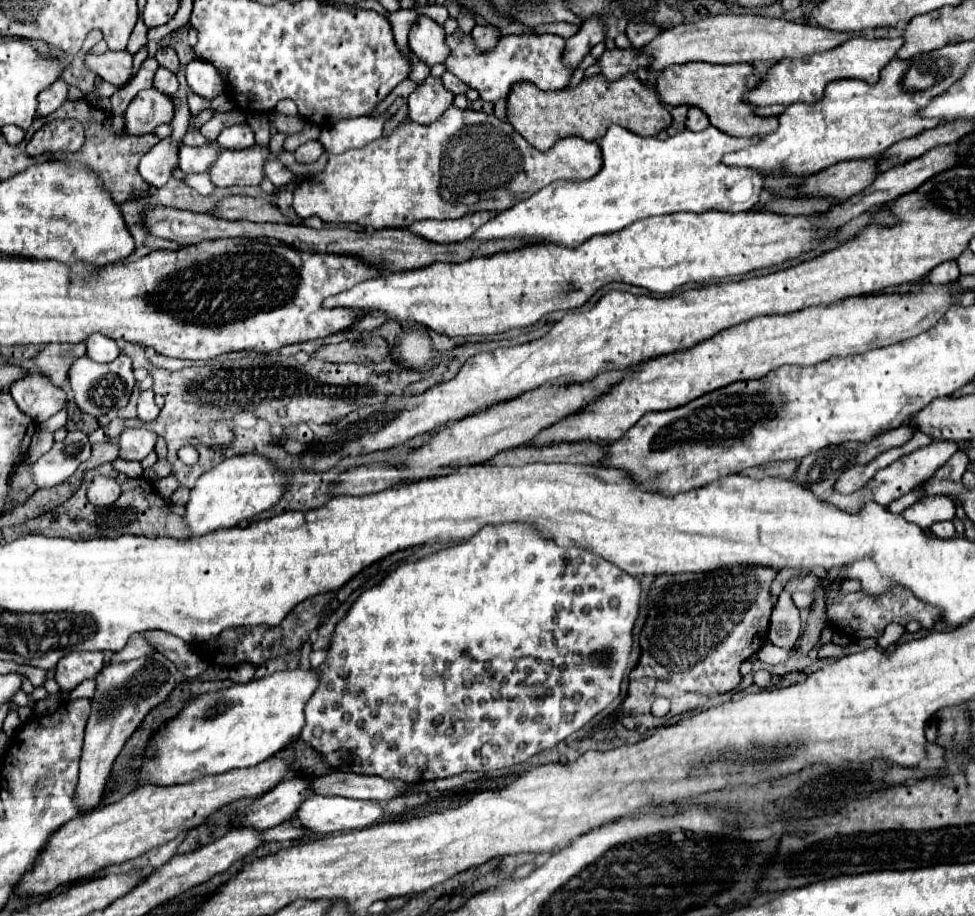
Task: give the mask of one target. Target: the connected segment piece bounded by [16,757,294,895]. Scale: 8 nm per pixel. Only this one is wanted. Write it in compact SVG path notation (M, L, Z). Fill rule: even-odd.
M272 757L250 769L234 769L216 777L204 777L182 785L138 785L120 801L96 807L94 811L62 825L62 829L58 829L54 837L50 837L50 843L46 843L42 849L32 871L22 877L16 893L48 895L60 885L88 879L108 865L136 859L142 853L172 841L180 833L196 829L198 825L206 823L208 817L218 809L234 801L262 797L290 773L294 773L292 763L280 757Z

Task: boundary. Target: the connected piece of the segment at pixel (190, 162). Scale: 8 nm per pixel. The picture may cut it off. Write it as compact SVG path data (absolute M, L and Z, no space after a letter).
M208 143L202 147L186 147L182 145L178 157L180 157L180 169L184 173L204 173L216 159L218 145Z

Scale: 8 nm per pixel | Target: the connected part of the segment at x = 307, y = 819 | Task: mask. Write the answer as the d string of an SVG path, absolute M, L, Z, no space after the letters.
M310 795L294 815L294 821L314 833L338 833L366 829L386 817L386 809L374 801Z

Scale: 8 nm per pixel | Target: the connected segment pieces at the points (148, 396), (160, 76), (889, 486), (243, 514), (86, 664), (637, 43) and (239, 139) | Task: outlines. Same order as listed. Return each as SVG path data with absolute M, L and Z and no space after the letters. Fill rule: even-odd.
M152 389L142 391L140 399L138 399L138 419L140 421L154 421L158 417L158 413L160 413L160 409L154 403L154 391Z
M160 67L160 69L156 71L156 77L154 77L154 87L156 87L158 91L166 93L168 97L172 97L172 95L178 91L178 79L176 79L176 75L174 75L172 71Z
M934 441L932 445L920 447L920 449L912 451L910 455L904 455L904 457L900 457L898 461L890 463L888 467L880 469L880 471L878 471L862 489L858 489L856 493L840 495L840 493L834 491L826 501L832 503L832 505L836 505L836 507L840 507L840 509L844 509L844 511L850 511L850 513L858 511L866 501L876 501L876 503L880 503L880 505L888 505L890 501L894 501L894 499L898 499L898 497L910 493L910 491L916 489L920 483L924 483L926 479L930 479L956 451L958 451L958 443L954 443L954 441Z
M236 455L222 461L214 469L202 473L190 491L190 501L186 503L186 513L182 521L188 527L188 535L182 539L198 539L218 529L232 529L240 521L252 519L258 513L274 507L284 493L288 479L282 477L278 467L268 463L258 455Z
M74 651L56 665L56 681L62 691L72 691L86 679L94 679L104 667L102 651Z
M628 23L628 27L626 27L626 35L628 35L630 43L636 49L644 47L646 43L650 43L658 33L660 33L660 29L656 25L636 25L636 23Z
M232 125L220 133L218 145L222 149L248 149L254 145L254 133L248 125Z

